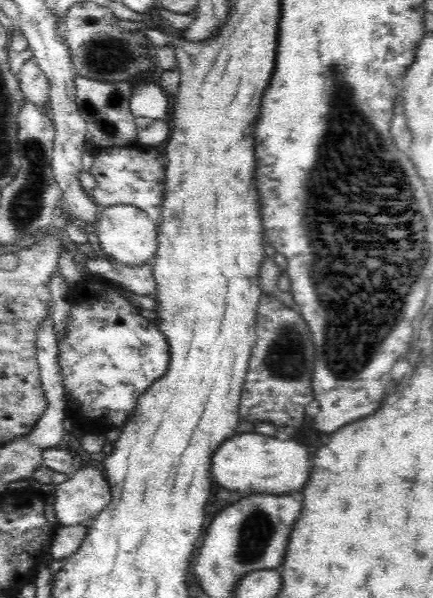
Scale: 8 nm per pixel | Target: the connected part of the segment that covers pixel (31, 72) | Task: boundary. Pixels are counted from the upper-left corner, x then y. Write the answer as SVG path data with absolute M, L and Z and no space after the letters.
M33 58L22 64L17 78L25 98L35 103L39 109L49 107L50 82Z

